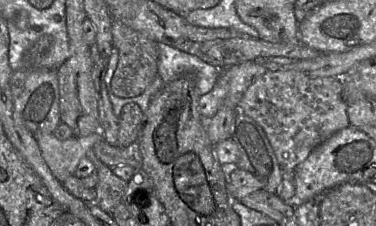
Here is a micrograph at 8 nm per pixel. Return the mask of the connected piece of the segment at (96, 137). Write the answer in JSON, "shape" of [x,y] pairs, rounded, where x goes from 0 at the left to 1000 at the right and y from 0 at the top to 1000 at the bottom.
{"shape":[[[98,580],[90,593],[106,646],[109,681],[141,779],[170,805],[184,779],[199,774],[213,708],[231,690],[250,642],[277,615],[261,580],[234,602],[194,602],[178,619],[154,615],[144,588]]]}

